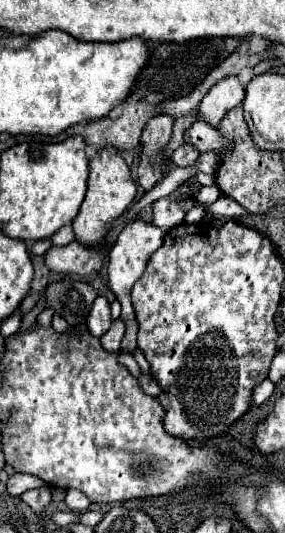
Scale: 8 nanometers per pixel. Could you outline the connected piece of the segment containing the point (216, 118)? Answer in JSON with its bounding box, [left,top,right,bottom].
[199,76,245,128]

